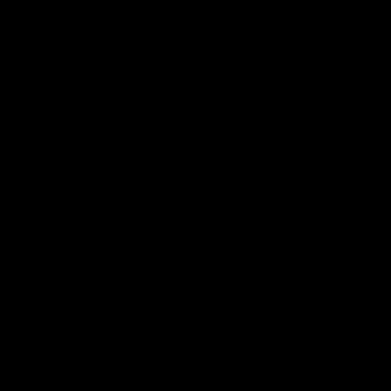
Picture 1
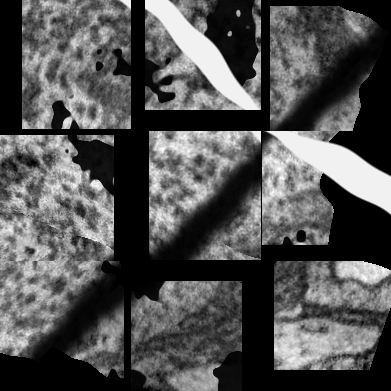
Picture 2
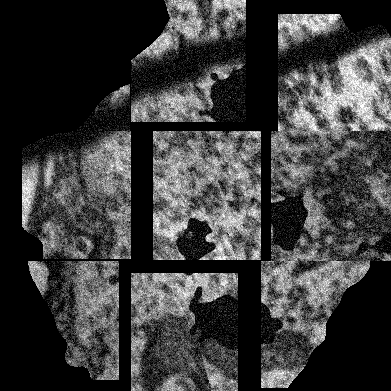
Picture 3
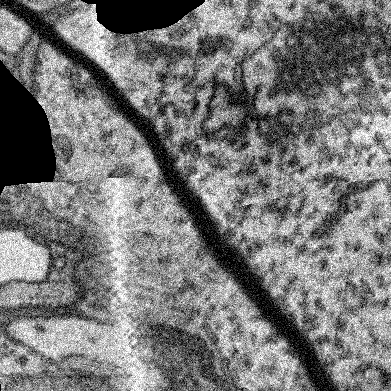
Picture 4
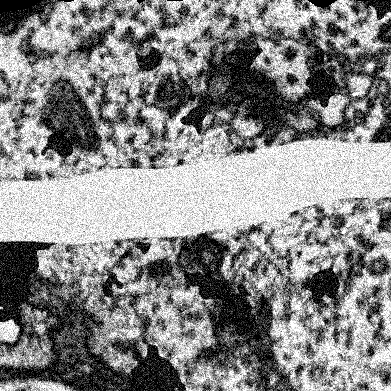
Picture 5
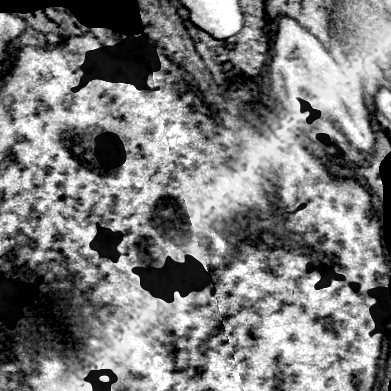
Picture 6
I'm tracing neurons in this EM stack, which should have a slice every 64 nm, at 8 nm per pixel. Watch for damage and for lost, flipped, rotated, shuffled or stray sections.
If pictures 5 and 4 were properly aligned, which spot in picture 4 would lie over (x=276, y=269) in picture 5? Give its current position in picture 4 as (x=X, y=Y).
(x=281, y=248)

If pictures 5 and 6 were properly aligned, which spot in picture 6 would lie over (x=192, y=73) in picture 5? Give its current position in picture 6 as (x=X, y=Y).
(x=13, y=248)

